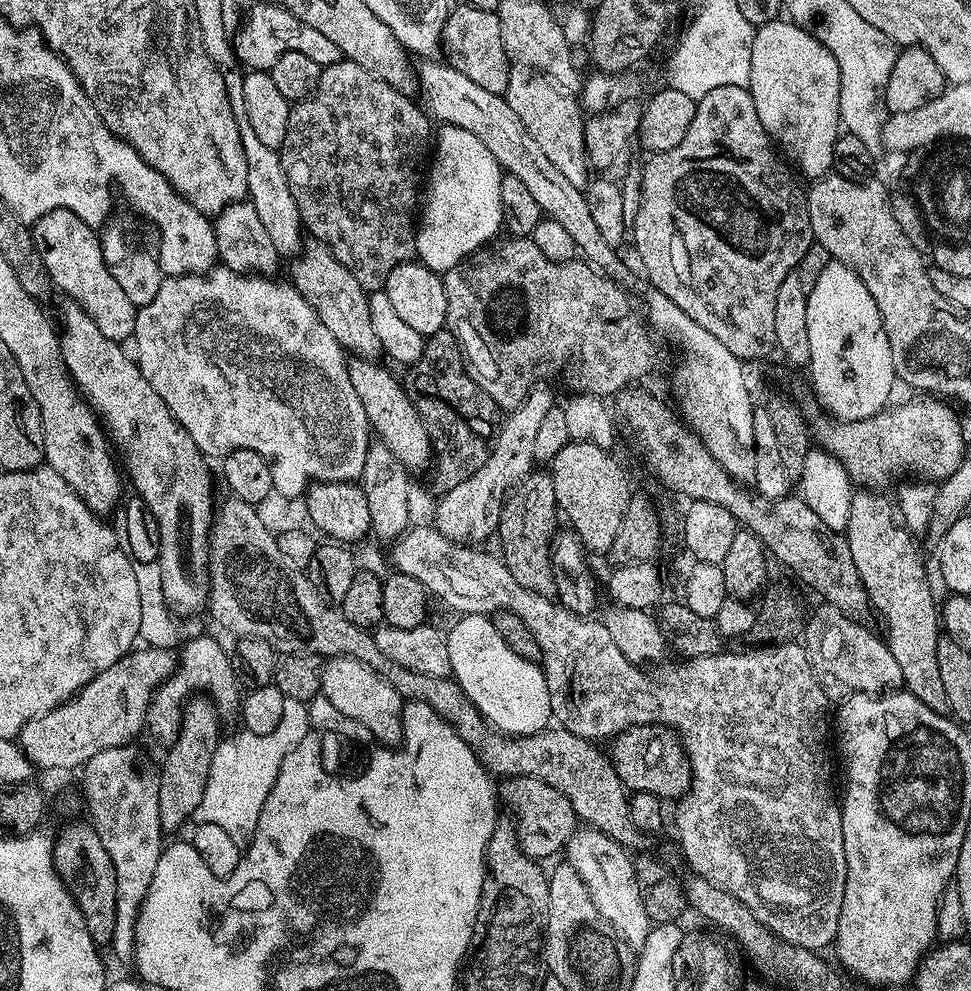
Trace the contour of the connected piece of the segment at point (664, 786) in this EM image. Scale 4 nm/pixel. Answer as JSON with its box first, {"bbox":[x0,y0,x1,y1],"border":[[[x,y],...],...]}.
{"bbox":[610,724,692,801],"border":[[[631,724],[611,737],[610,759],[629,793],[649,792],[661,801],[679,801],[692,786],[692,767],[676,731],[664,724]]]}

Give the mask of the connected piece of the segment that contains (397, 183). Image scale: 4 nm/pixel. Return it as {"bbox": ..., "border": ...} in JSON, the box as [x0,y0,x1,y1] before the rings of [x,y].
{"bbox":[278,58,434,294],"border":[[[342,58],[333,64],[325,64],[320,69],[320,81],[316,89],[304,100],[297,100],[292,104],[290,126],[286,126],[286,142],[278,149],[280,161],[286,170],[286,178],[292,187],[301,225],[307,231],[309,228],[312,231],[309,233],[330,249],[334,258],[338,258],[338,262],[342,262],[342,266],[346,266],[346,270],[350,270],[350,274],[358,278],[364,291],[369,294],[383,289],[386,278],[390,278],[390,270],[394,270],[394,266],[405,264],[416,256],[414,217],[418,212],[418,197],[422,192],[422,173],[429,163],[430,149],[434,144],[434,124],[426,115],[425,109],[417,101],[416,105],[412,99],[411,95],[399,92],[397,88],[390,86],[385,80],[380,80],[374,73],[358,66],[358,62]]]}

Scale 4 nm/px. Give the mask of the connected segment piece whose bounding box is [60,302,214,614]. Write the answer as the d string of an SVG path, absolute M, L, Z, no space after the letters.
M65 303L60 316L64 319L64 328L60 332L60 349L64 365L73 384L82 393L84 399L94 409L102 421L111 443L124 455L123 467L126 476L132 479L136 487L135 495L142 501L143 507L152 513L158 522L160 535L159 565L162 574L162 594L173 613L196 614L208 602L208 536L212 532L214 519L214 503L212 504L212 472L208 469L209 461L204 453L198 450L194 438L186 434L186 430L176 421L174 414L158 398L158 390L146 382L140 365L131 355L123 352L121 345L115 340L106 338L98 326L77 304Z

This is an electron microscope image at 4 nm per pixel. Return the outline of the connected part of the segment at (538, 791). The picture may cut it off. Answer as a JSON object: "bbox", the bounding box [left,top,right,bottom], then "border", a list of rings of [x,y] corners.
{"bbox":[502,776,578,862],"border":[[[513,776],[505,779],[503,784],[502,800],[508,803],[507,811],[515,819],[520,849],[537,862],[544,862],[559,848],[561,851],[578,827],[578,817],[574,806],[570,806],[570,798],[537,776]]]}

